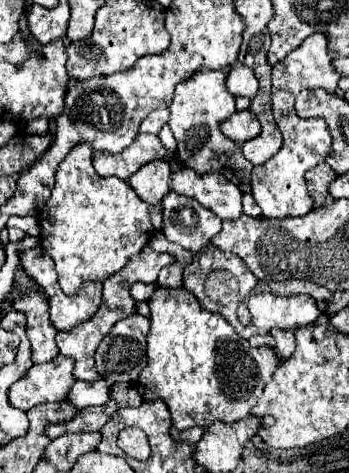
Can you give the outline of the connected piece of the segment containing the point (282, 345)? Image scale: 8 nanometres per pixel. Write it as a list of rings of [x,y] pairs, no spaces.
[[[272,329],[269,334],[276,339],[276,355],[280,363],[284,363],[296,347],[295,335],[291,330]]]

